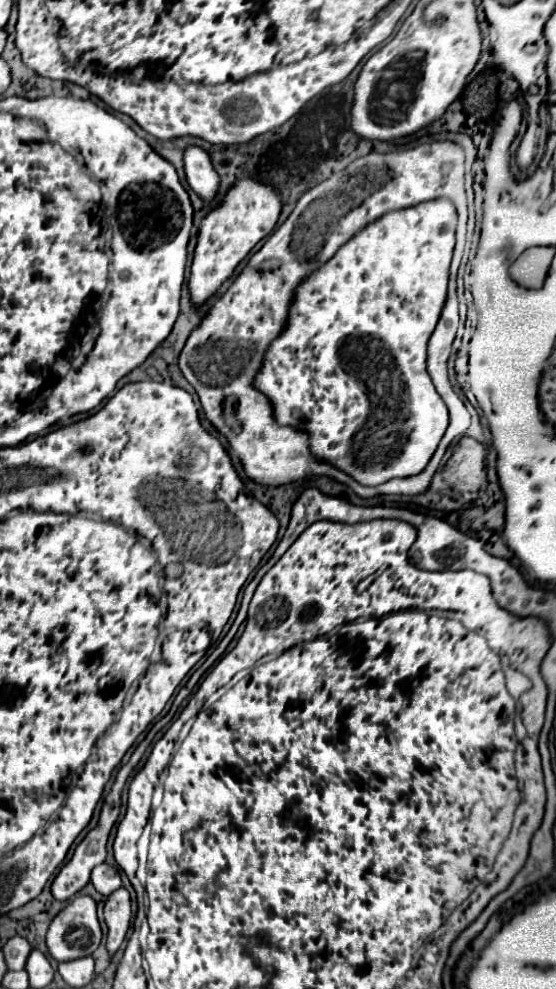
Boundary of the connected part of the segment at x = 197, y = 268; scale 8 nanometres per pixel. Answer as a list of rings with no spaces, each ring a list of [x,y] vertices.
[[[243,178],[227,192],[223,204],[205,216],[199,228],[195,258],[187,280],[187,290],[195,308],[201,308],[223,286],[223,282],[231,278],[237,264],[253,250],[253,246],[273,230],[279,212],[281,200],[273,186],[261,184],[255,178]]]

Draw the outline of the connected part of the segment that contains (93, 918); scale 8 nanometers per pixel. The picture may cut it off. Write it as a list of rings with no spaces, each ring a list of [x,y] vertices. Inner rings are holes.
[[[77,894],[67,902],[67,906],[53,918],[49,930],[47,930],[47,948],[49,954],[57,962],[67,962],[67,960],[77,960],[83,956],[91,956],[97,946],[101,944],[101,926],[97,920],[97,908],[95,900],[85,894]]]

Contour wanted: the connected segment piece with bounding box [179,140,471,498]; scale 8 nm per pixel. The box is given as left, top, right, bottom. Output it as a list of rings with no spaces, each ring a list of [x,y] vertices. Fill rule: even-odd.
[[[431,142],[417,146],[405,152],[393,154],[367,154],[351,162],[341,174],[321,182],[319,186],[311,188],[309,192],[299,198],[295,210],[289,218],[269,236],[259,252],[251,256],[243,272],[231,284],[231,288],[213,304],[207,312],[205,320],[191,332],[185,342],[185,348],[179,356],[179,368],[189,384],[195,388],[205,416],[213,422],[213,426],[229,440],[231,448],[239,454],[245,474],[265,486],[279,486],[293,480],[299,480],[307,474],[317,476],[331,476],[337,482],[347,484],[353,492],[363,498],[375,494],[419,494],[423,492],[447,446],[459,436],[465,434],[469,428],[469,412],[461,398],[453,392],[449,378],[447,378],[447,360],[451,354],[451,346],[459,326],[459,308],[457,308],[457,294],[455,294],[455,276],[457,266],[465,246],[465,222],[467,222],[467,200],[463,188],[463,148],[453,142]],[[435,198],[449,198],[459,216],[457,224],[457,244],[451,262],[451,276],[449,276],[449,292],[447,302],[443,306],[439,324],[429,340],[427,350],[427,370],[429,376],[449,408],[449,428],[439,442],[431,462],[425,466],[423,474],[415,474],[415,478],[393,478],[391,482],[379,486],[363,486],[355,482],[343,470],[331,466],[329,462],[319,462],[319,458],[311,458],[311,450],[307,450],[307,434],[303,430],[291,430],[289,426],[275,426],[275,418],[271,418],[271,402],[251,386],[255,382],[255,374],[259,372],[259,362],[263,362],[263,354],[267,354],[267,346],[271,346],[271,338],[277,338],[287,324],[287,310],[291,308],[291,298],[295,298],[295,286],[325,266],[327,260],[335,256],[339,246],[349,242],[355,234],[359,234],[367,224],[379,220],[383,214],[393,210],[403,210],[417,206],[427,200]]]

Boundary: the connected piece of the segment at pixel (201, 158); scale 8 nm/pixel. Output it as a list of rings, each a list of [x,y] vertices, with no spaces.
[[[189,146],[185,150],[185,174],[191,190],[203,200],[211,202],[217,196],[221,178],[215,172],[209,154],[197,146]]]

